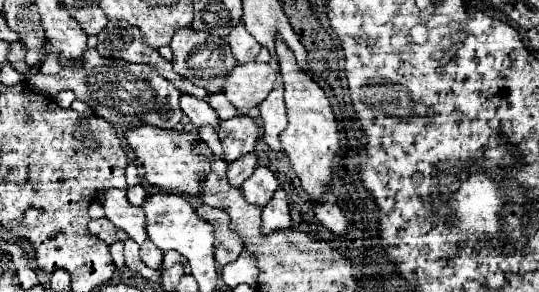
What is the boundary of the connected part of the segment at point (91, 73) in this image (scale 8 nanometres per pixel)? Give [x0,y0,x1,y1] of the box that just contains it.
[29,50,183,128]

